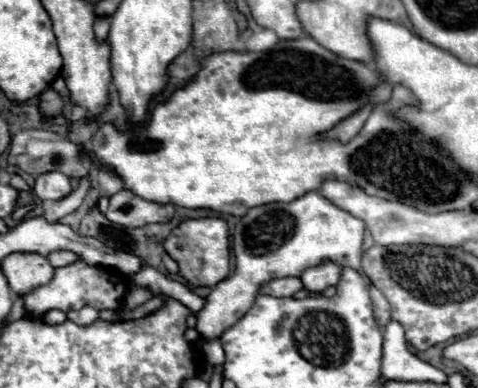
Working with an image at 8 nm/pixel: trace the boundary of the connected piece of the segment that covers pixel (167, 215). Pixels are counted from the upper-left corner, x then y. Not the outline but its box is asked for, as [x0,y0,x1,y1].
[105,191,175,227]

